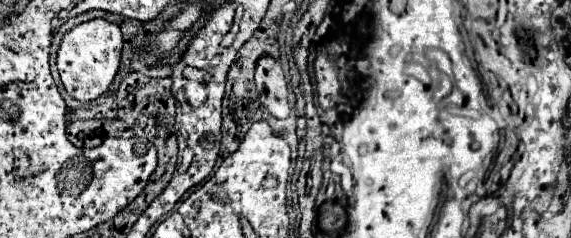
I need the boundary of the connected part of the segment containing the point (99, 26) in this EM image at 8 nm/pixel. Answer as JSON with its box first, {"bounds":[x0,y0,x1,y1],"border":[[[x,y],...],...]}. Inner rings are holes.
{"bounds":[57,19,123,103],"border":[[[91,19],[67,31],[57,51],[57,69],[59,69],[59,75],[61,75],[61,81],[67,93],[75,97],[77,101],[89,103],[101,97],[105,91],[109,91],[119,71],[121,49],[123,49],[121,29],[119,25],[107,19]]]}

